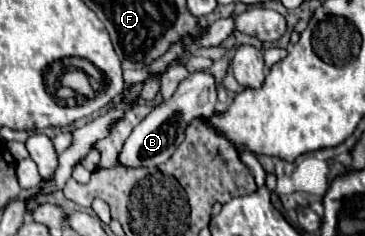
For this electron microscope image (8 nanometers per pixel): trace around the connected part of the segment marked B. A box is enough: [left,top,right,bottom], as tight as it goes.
[120,71,216,167]

